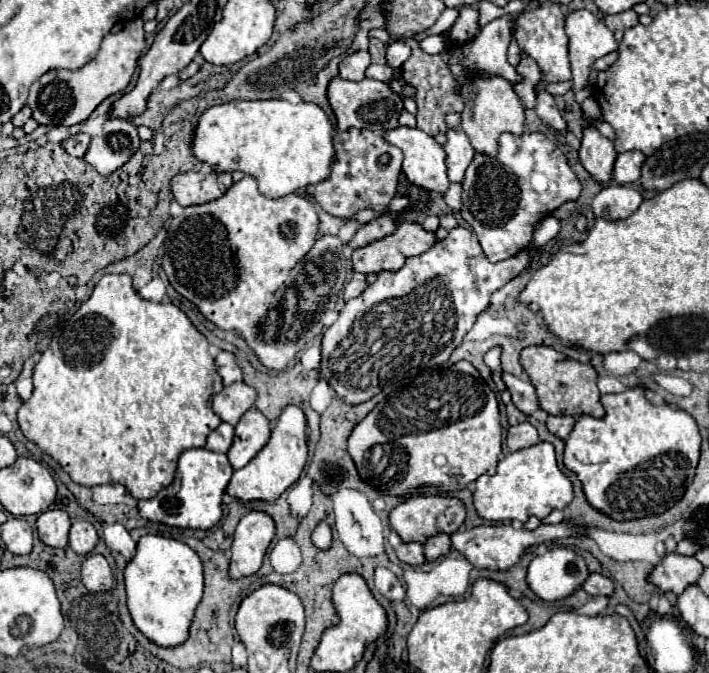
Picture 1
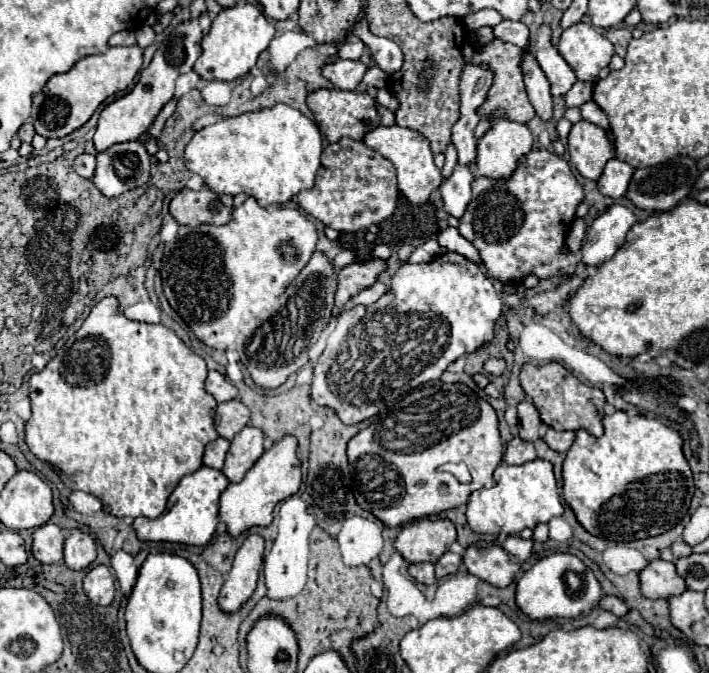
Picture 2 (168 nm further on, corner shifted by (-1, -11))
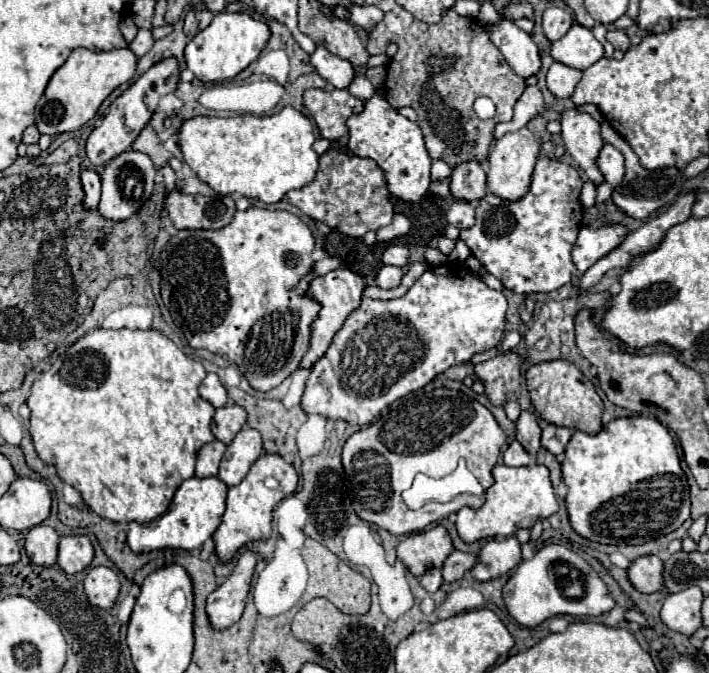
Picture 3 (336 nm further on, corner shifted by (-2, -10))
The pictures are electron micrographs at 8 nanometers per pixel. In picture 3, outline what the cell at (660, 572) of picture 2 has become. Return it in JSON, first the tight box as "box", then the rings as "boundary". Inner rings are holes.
{"box":[627,555,663,593],"boundary":[[[641,555],[627,569],[631,585],[643,593],[655,593],[663,589],[661,573],[663,573],[663,561],[657,555]]]}

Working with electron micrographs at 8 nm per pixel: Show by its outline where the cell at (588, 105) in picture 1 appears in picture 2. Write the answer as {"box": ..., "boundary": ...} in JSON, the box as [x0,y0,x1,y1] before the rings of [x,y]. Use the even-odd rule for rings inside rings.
{"box":[568,120,616,180],"boundary":[[[586,120],[572,126],[568,136],[568,152],[576,170],[588,180],[598,180],[606,160],[616,156],[606,132]]]}

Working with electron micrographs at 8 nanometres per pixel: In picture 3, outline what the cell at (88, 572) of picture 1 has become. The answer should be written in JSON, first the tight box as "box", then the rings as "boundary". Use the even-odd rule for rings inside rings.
{"box":[85,567,119,609],"boundary":[[[93,567],[85,577],[85,595],[91,605],[111,609],[119,597],[119,577],[109,567]]]}

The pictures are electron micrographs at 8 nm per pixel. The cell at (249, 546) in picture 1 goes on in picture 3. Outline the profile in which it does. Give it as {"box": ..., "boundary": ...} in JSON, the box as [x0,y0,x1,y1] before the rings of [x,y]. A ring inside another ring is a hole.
{"box":[205,551,257,631],"boundary":[[[245,551],[239,557],[233,573],[223,581],[221,587],[217,587],[207,597],[205,611],[215,631],[227,629],[241,619],[255,565],[257,565],[257,555],[253,551]]]}

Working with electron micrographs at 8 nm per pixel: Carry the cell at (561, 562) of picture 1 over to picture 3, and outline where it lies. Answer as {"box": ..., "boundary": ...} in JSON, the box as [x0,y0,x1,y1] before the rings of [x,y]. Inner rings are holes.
{"box":[503,545,615,627],"boundary":[[[545,545],[531,561],[521,561],[503,587],[503,601],[509,615],[525,625],[537,627],[553,615],[601,615],[615,607],[605,583],[591,565],[565,545]]]}

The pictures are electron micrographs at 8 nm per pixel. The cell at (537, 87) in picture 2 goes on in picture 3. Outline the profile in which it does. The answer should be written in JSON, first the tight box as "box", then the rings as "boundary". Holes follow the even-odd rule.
{"box":[485,17,541,79],"boundary":[[[499,17],[497,23],[485,25],[485,31],[519,77],[527,79],[539,71],[541,61],[537,45],[533,43],[531,35],[521,31],[511,19]]]}

